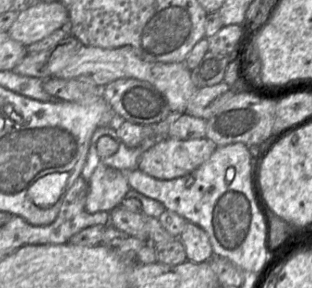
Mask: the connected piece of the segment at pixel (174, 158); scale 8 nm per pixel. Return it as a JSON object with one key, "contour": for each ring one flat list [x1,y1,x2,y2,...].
{"contour":[[165,137,141,155,137,168,159,180,175,179,198,168,216,148,206,137,190,140]]}

